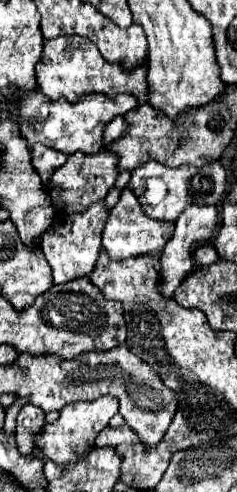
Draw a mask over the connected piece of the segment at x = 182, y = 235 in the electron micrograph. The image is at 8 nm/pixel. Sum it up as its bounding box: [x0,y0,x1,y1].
[158,206,218,298]

